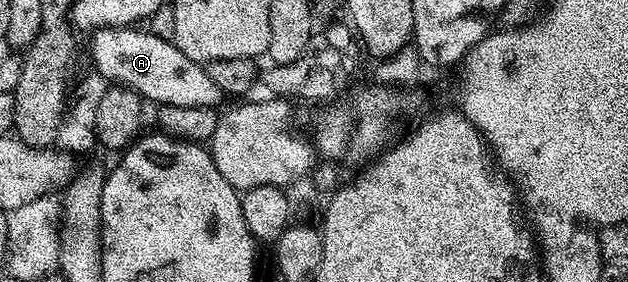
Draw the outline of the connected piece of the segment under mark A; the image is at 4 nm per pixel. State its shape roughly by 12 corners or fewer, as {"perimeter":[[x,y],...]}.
{"perimeter":[[147,30],[91,33],[95,73],[157,105],[219,107],[203,65]]}

